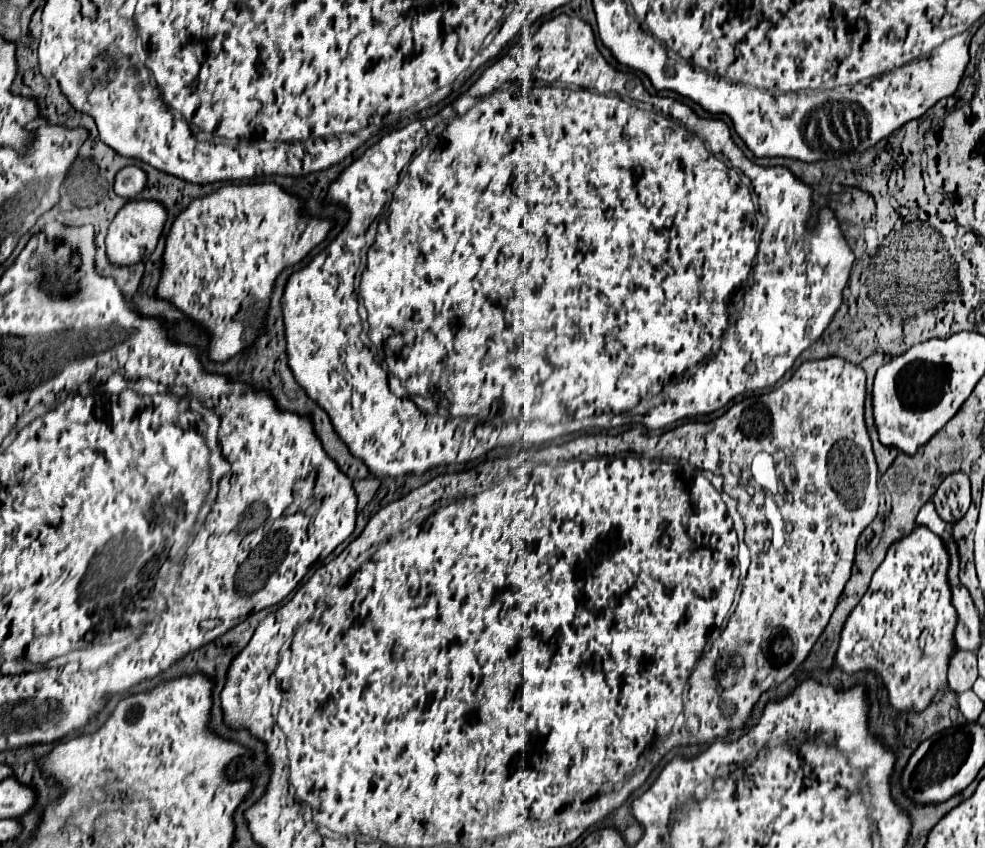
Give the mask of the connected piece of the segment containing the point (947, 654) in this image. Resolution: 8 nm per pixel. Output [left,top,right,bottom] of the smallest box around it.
[834,526,958,712]

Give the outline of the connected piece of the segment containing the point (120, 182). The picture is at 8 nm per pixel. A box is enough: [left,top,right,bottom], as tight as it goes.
[114,166,146,198]

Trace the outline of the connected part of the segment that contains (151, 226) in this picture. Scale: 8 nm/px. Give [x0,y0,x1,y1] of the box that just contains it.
[106,200,168,266]

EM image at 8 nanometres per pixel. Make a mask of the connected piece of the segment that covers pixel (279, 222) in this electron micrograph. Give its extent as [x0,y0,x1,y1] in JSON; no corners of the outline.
[156,184,332,362]

